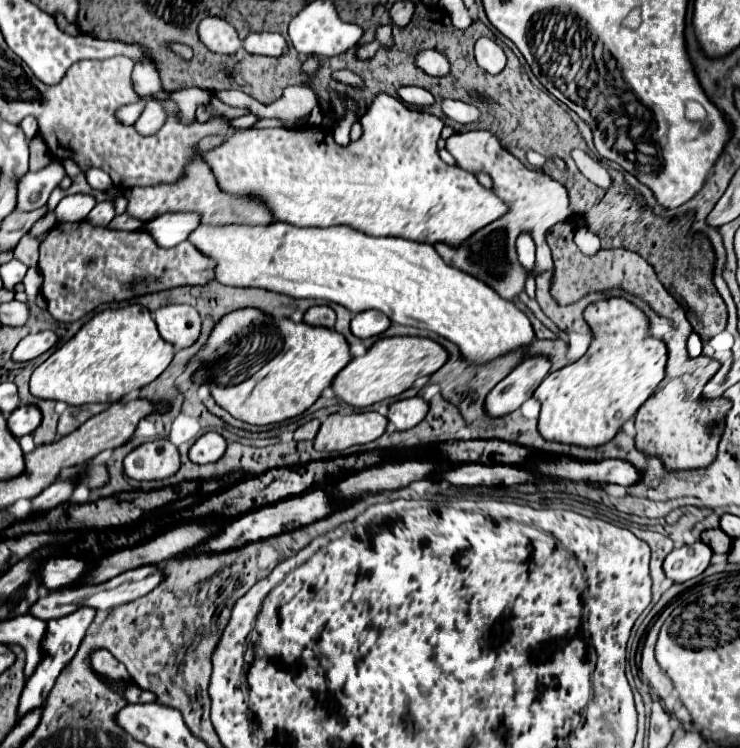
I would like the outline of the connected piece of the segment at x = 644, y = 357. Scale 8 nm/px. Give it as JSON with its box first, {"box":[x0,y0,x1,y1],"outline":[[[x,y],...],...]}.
{"box":[534,297,668,447],"outline":[[[610,297],[588,305],[584,309],[584,321],[592,331],[592,343],[588,351],[576,363],[552,371],[538,385],[534,397],[538,397],[538,401],[542,403],[538,431],[544,439],[580,447],[598,447],[600,443],[608,443],[608,439],[612,439],[612,435],[620,431],[624,421],[636,415],[638,407],[648,399],[648,395],[652,395],[656,385],[664,379],[668,349],[662,339],[656,339],[648,333],[650,319],[646,317],[646,313],[624,297]]]}

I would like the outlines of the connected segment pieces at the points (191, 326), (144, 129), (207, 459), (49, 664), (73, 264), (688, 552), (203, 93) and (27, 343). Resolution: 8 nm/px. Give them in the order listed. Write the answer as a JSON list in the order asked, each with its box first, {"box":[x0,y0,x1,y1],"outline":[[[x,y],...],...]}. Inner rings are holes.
[{"box":[152,305,202,349],"outline":[[[166,305],[156,309],[152,315],[158,325],[160,337],[172,343],[176,349],[190,347],[200,335],[202,317],[190,305]]]},{"box":[134,101,166,135],"outline":[[[150,101],[134,127],[142,135],[154,135],[164,125],[164,121],[166,121],[164,115],[166,115],[166,109],[162,107],[162,103],[160,101]]]},{"box":[188,431,226,465],"outline":[[[210,431],[204,433],[188,451],[188,459],[192,459],[192,463],[198,465],[206,465],[206,463],[214,463],[216,459],[220,459],[220,455],[224,455],[224,447],[226,441],[222,435]]]},{"box":[18,607,96,717],"outline":[[[86,607],[86,609],[74,611],[74,613],[68,615],[68,617],[48,621],[46,635],[44,635],[44,639],[42,639],[42,643],[40,643],[40,649],[42,649],[42,661],[38,663],[36,671],[32,673],[32,677],[28,679],[28,683],[26,683],[24,691],[22,691],[22,697],[20,697],[20,715],[18,715],[18,717],[26,715],[28,711],[40,707],[40,705],[46,701],[46,697],[48,697],[50,689],[54,687],[54,683],[56,683],[60,671],[62,671],[62,669],[70,663],[70,659],[76,655],[78,645],[80,645],[80,641],[84,639],[84,633],[86,633],[88,625],[92,623],[94,615],[96,615],[96,611],[92,611],[90,607]]]},{"box":[40,221,216,321],"outline":[[[88,221],[80,223],[58,223],[44,243],[40,245],[40,273],[44,277],[42,295],[48,303],[48,311],[56,321],[78,321],[86,313],[94,311],[102,303],[128,301],[132,297],[142,297],[148,293],[158,293],[184,285],[206,285],[214,279],[216,261],[200,253],[190,241],[182,241],[172,249],[158,247],[148,231],[116,231],[108,227],[94,227]]]},{"box":[664,541,712,583],"outline":[[[702,541],[684,545],[668,553],[668,557],[664,559],[664,573],[674,583],[684,583],[698,577],[710,565],[710,557],[712,551]]]},{"box":[166,87,212,123],"outline":[[[192,87],[192,89],[174,91],[174,93],[170,93],[166,99],[176,103],[180,123],[192,123],[192,121],[196,121],[196,115],[194,115],[194,113],[196,113],[198,105],[208,105],[208,103],[210,103],[210,97],[212,97],[210,91]]]},{"box":[12,331,58,361],"outline":[[[40,331],[40,333],[30,333],[28,337],[24,337],[16,351],[12,353],[12,359],[16,361],[32,361],[38,355],[46,353],[48,349],[52,349],[58,341],[58,335],[54,331]]]}]

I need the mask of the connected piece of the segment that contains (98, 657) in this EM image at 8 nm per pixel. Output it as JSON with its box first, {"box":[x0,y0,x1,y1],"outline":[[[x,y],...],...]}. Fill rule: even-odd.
{"box":[92,651,130,683],"outline":[[[96,651],[92,655],[92,667],[94,671],[108,683],[116,681],[130,681],[130,675],[122,663],[118,663],[110,651]]]}

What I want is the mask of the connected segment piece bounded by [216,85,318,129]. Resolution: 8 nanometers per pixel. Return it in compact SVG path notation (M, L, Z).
M310 85L288 87L280 99L270 105L262 105L242 91L218 91L216 97L228 107L244 107L258 119L280 119L286 129L298 129L306 125L306 117L318 105Z

